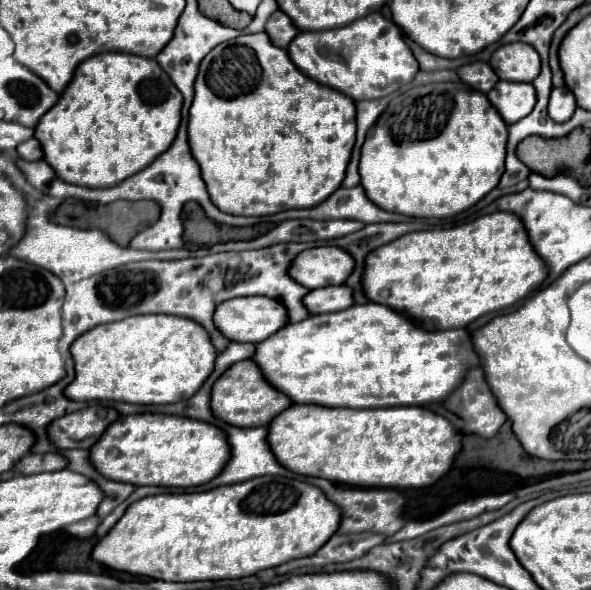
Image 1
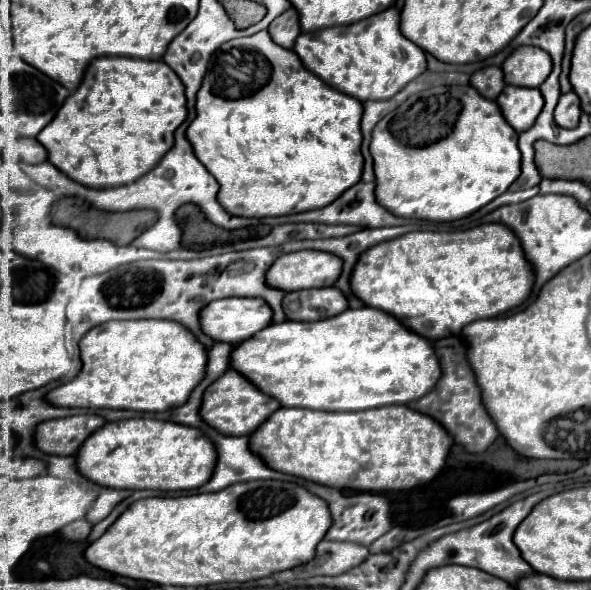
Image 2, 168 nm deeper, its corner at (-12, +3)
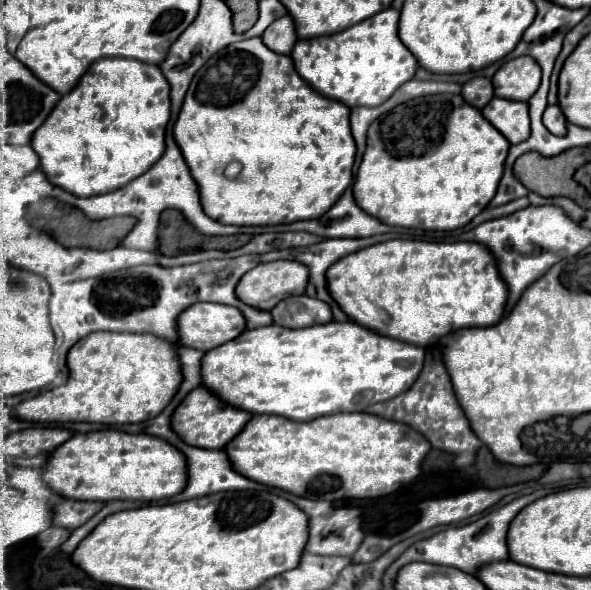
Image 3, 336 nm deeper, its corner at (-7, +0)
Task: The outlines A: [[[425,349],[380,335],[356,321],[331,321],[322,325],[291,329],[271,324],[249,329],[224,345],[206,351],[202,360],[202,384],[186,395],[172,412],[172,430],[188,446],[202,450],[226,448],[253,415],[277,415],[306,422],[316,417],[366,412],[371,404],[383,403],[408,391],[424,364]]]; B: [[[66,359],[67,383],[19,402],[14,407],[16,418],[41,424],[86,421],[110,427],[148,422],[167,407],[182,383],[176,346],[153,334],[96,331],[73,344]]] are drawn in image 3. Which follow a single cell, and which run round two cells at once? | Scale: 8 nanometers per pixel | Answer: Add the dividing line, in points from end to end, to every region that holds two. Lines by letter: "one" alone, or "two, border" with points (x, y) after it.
A: two, border (202, 384), (210, 388), (222, 400), (244, 408), (253, 414)
B: one

